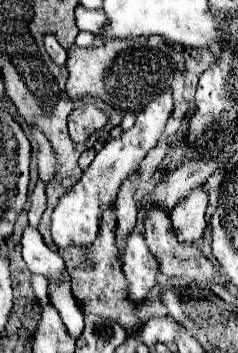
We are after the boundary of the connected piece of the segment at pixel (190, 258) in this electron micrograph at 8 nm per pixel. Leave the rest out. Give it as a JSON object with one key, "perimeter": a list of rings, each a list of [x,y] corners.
{"perimeter":[[[150,207],[144,215],[144,239],[146,239],[146,245],[150,249],[150,253],[158,259],[160,263],[160,271],[166,275],[166,277],[178,277],[178,279],[188,279],[188,281],[194,281],[194,283],[210,283],[216,275],[216,269],[214,269],[214,263],[208,261],[202,251],[194,245],[188,245],[188,243],[180,243],[174,235],[174,229],[170,225],[170,217],[168,217],[168,209],[160,209],[160,207]]]}

